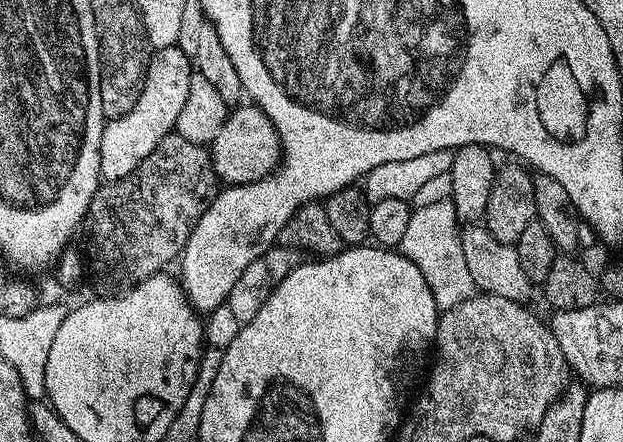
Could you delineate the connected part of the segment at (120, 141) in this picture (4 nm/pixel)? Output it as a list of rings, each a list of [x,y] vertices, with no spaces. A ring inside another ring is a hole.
[[[176,45],[152,50],[135,107],[131,107],[127,115],[106,120],[99,155],[101,176],[105,181],[118,181],[123,179],[123,175],[131,175],[131,171],[135,171],[135,167],[139,167],[139,163],[159,147],[161,140],[176,130],[179,111],[183,111],[183,103],[187,103],[187,90],[191,87],[194,72],[192,60]]]

